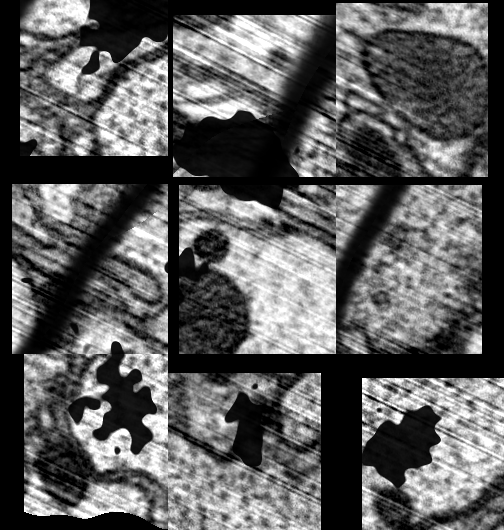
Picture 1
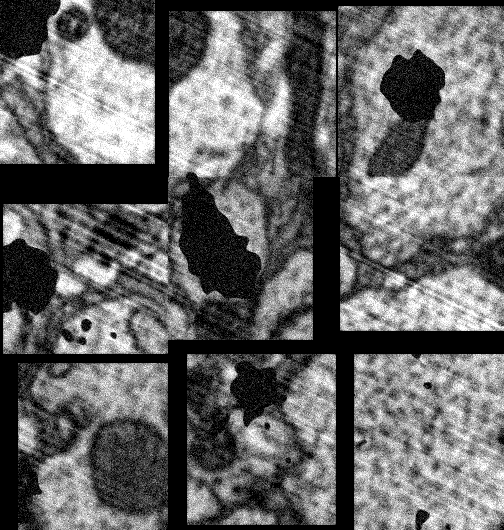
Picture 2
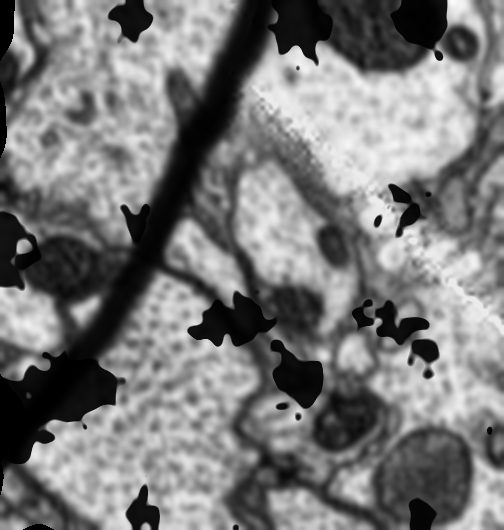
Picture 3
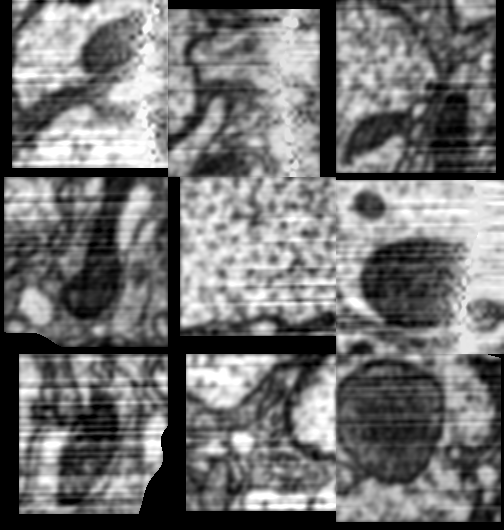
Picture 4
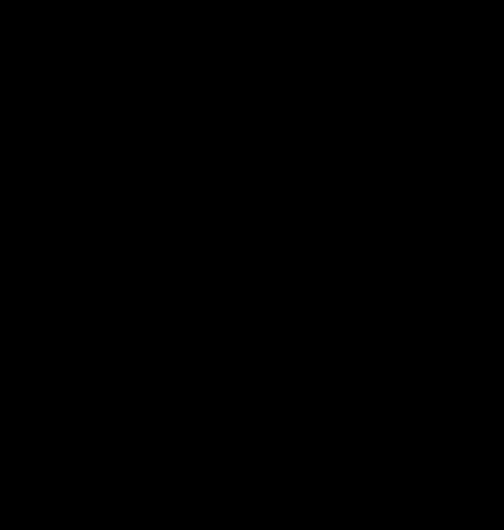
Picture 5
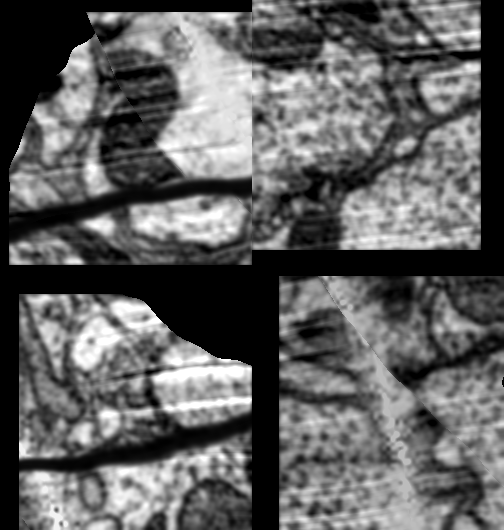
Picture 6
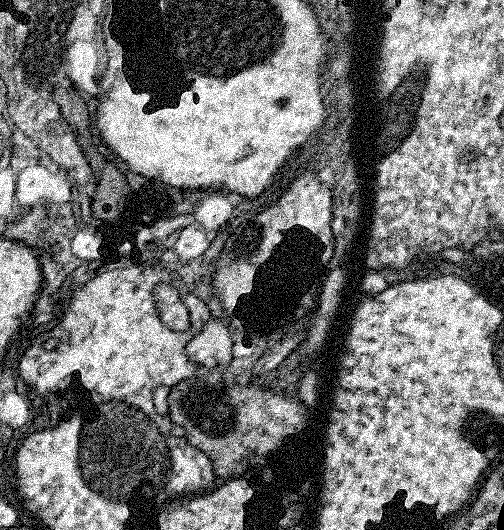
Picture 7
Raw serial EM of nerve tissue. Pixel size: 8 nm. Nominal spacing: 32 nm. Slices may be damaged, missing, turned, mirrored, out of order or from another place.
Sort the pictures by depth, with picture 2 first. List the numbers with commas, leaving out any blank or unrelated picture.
2, 3, 7, 1, 6, 4

